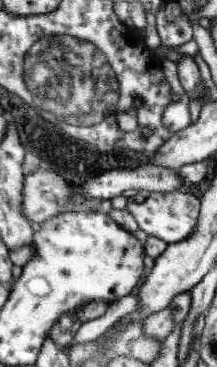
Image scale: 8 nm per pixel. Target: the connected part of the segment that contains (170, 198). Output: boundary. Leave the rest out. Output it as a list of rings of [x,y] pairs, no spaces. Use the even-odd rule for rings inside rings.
[[[180,191],[150,192],[142,203],[129,200],[125,208],[134,217],[137,228],[146,235],[153,235],[164,243],[170,244],[188,237],[196,227],[197,213],[199,210],[199,199],[190,193]]]

